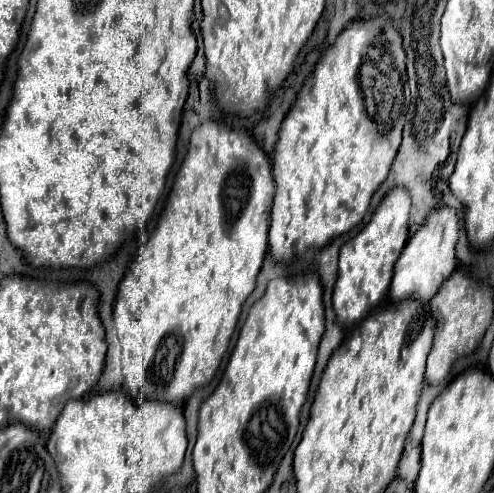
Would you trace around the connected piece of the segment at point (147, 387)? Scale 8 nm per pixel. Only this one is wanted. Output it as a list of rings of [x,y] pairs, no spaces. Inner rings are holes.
[[[207,120],[191,132],[189,150],[175,176],[155,232],[135,252],[131,266],[119,282],[113,320],[121,344],[125,392],[135,402],[157,400],[181,404],[195,388],[213,380],[237,326],[241,306],[255,288],[255,278],[267,252],[273,194],[271,160],[245,130]]]

